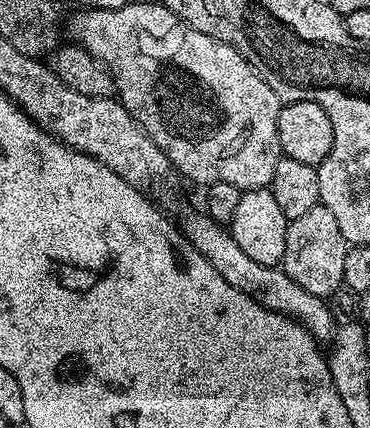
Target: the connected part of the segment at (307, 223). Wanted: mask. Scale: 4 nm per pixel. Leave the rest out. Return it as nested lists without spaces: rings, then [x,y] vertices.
[[[318,204],[289,222],[286,249],[280,265],[300,287],[305,287],[310,294],[327,298],[343,284],[347,250],[347,241],[339,230],[335,216],[328,207]]]

